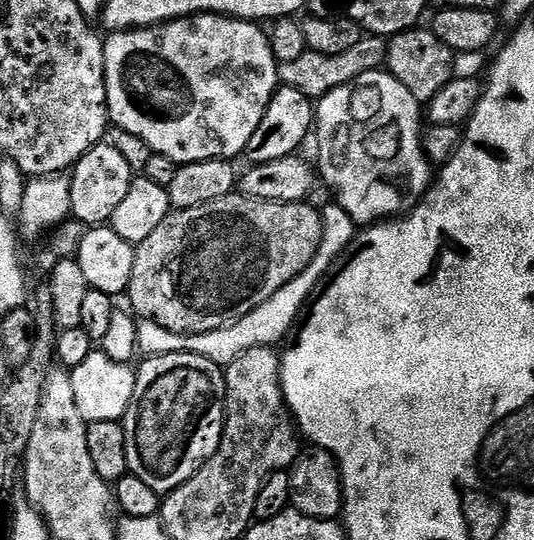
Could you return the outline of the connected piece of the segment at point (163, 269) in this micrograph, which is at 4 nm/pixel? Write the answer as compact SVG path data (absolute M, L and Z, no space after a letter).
M230 194L215 198L215 202L203 202L203 206L170 211L158 228L136 245L135 270L131 270L127 289L128 307L141 320L150 320L163 326L163 330L184 336L207 334L242 320L316 261L313 259L321 248L325 224L311 205L309 202L276 204Z

